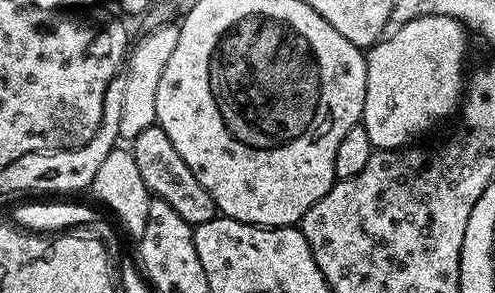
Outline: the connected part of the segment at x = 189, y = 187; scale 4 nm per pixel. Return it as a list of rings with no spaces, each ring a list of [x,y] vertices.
[[[155,123],[147,127],[147,131],[139,131],[139,135],[131,142],[131,152],[150,194],[163,199],[163,203],[172,207],[187,224],[196,227],[218,216],[215,199],[211,199],[203,183],[199,183],[199,179],[191,175],[191,167],[183,163],[183,155],[175,151],[175,143],[167,139],[167,131],[163,131],[161,125]]]

